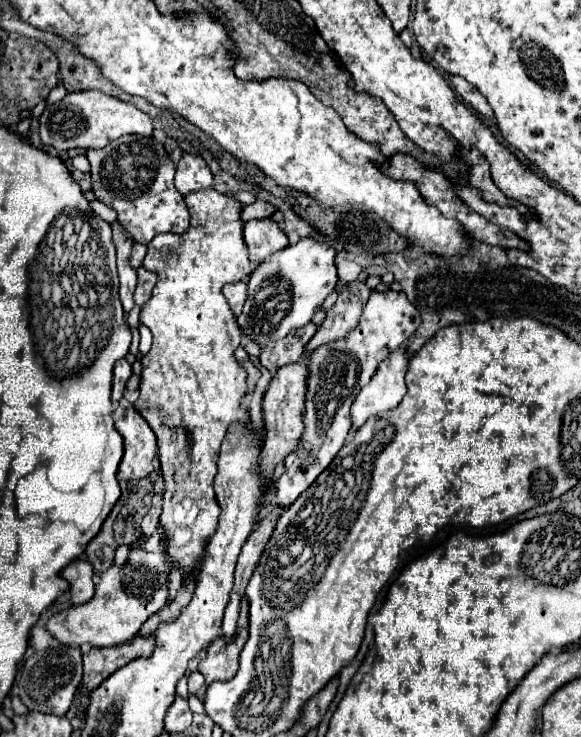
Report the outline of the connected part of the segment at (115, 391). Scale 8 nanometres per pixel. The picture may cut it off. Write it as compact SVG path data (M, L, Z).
M126 358L118 360L116 362L116 368L114 368L114 384L112 384L112 400L118 402L124 394L124 388L126 388L126 382L130 380L132 376L132 366L128 364Z

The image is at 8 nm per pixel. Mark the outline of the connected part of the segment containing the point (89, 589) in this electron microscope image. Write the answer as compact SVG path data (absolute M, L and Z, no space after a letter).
M88 560L68 564L62 572L62 578L70 582L70 600L74 604L84 604L94 596L94 574Z

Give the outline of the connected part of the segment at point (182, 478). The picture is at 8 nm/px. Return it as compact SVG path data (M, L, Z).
M216 190L192 192L186 198L190 208L190 228L184 234L160 234L148 244L144 268L158 276L152 298L140 312L140 322L152 330L154 342L148 354L142 356L142 378L140 398L134 404L136 410L146 418L158 438L158 460L164 476L164 504L160 526L166 532L166 560L170 568L180 566L184 580L196 576L204 560L204 548L214 536L220 504L214 494L214 476L218 470L220 444L234 422L248 422L250 410L242 406L242 398L248 392L246 370L238 364L234 352L240 346L240 326L224 300L222 286L226 282L240 282L252 274L248 250L242 236L240 210L242 204Z

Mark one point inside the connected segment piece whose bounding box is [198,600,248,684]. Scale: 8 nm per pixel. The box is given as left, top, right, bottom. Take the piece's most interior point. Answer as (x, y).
(222, 663)

